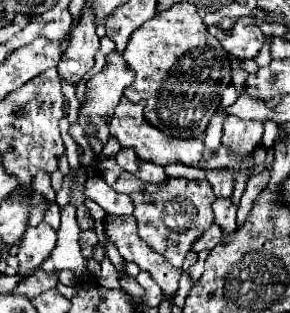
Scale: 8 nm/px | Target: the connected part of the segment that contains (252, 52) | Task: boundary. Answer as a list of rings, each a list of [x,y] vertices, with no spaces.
[[[241,17],[237,19],[235,27],[231,29],[231,35],[225,35],[215,25],[209,29],[225,47],[225,51],[233,57],[255,57],[265,43],[265,35],[261,29],[253,23],[253,17]]]

